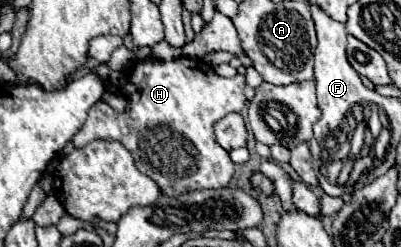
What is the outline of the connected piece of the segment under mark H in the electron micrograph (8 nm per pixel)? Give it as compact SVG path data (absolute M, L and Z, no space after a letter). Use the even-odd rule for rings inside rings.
M147 58L137 62L135 68L143 68L141 74L135 78L135 86L133 90L123 86L121 92L127 98L127 110L125 112L117 112L113 110L107 102L99 100L91 106L87 122L83 124L83 128L73 136L73 146L75 148L83 148L87 142L95 140L95 138L109 138L109 140L117 140L121 142L131 156L135 158L135 166L147 174L165 196L179 196L179 194L189 194L191 190L219 190L223 186L229 184L231 176L233 176L233 162L227 154L227 150L223 150L213 136L213 124L223 118L229 112L241 112L247 104L245 96L243 96L243 88L245 88L245 78L243 74L237 74L233 78L221 78L219 74L215 74L215 70L203 62L203 60L195 60L195 58L175 58L171 62L159 60L159 58Z

